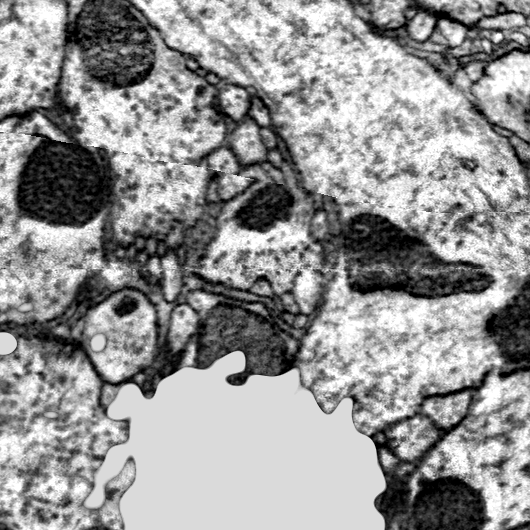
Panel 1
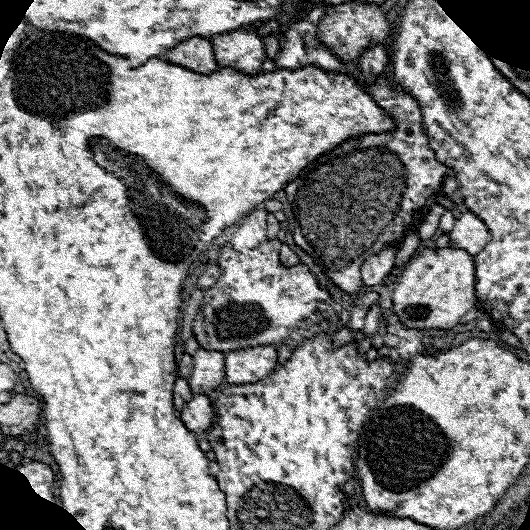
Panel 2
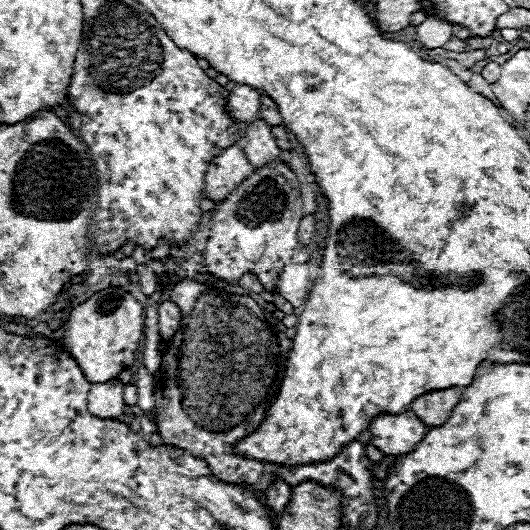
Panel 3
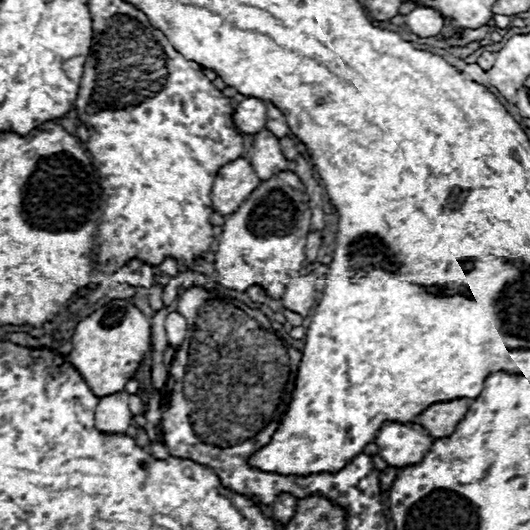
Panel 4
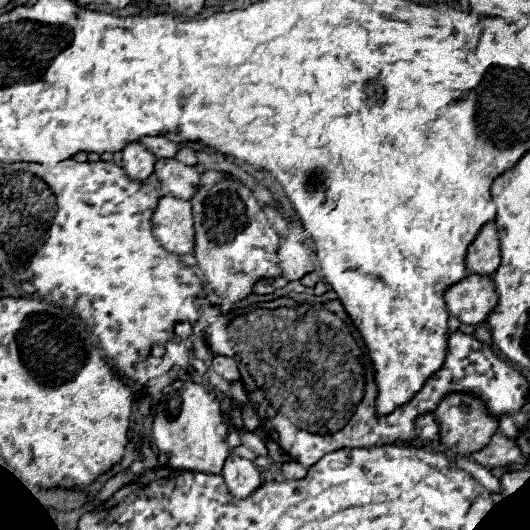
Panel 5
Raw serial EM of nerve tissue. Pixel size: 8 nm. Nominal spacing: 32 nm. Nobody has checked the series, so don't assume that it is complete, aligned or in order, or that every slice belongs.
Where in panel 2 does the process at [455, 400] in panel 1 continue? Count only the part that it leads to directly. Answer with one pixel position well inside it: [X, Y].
[196, 52]

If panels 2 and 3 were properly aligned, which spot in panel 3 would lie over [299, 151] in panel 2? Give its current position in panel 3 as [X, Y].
[296, 380]

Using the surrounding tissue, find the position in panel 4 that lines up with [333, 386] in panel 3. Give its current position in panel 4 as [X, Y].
[340, 398]

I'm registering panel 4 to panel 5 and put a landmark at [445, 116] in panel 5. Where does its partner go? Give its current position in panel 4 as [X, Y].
[491, 265]

